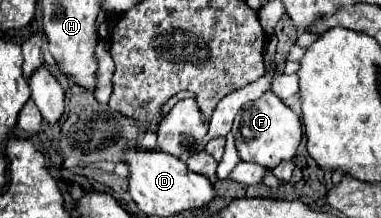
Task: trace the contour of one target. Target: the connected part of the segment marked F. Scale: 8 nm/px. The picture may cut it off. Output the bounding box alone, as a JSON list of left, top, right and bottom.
[231,90,303,168]

